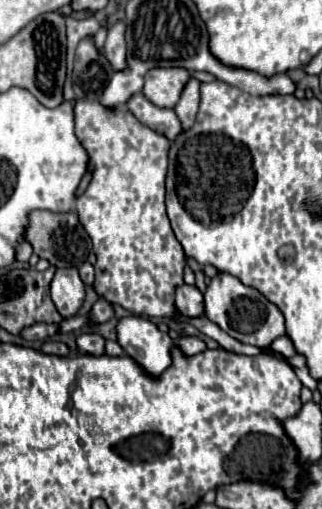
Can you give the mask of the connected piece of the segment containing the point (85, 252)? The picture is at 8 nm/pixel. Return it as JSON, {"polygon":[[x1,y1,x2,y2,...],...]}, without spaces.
{"polygon":[[47,210,31,212,25,238,33,244,33,250,35,250,35,254,39,254,39,258,49,260,57,268,75,266,75,258,77,258,77,266,81,266,91,252,91,238,85,232,85,228,79,224,75,212,67,212,67,214,47,212]]}

